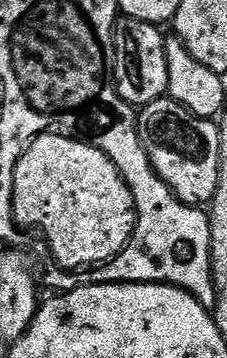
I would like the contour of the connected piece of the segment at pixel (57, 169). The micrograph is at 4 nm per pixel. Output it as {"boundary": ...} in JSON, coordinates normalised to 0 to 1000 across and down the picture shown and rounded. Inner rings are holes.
{"boundary":[[[132,383],[79,433],[115,433],[70,483],[79,612],[194,628],[282,740],[476,718],[546,679],[590,617],[581,556],[441,427],[247,383]]]}

